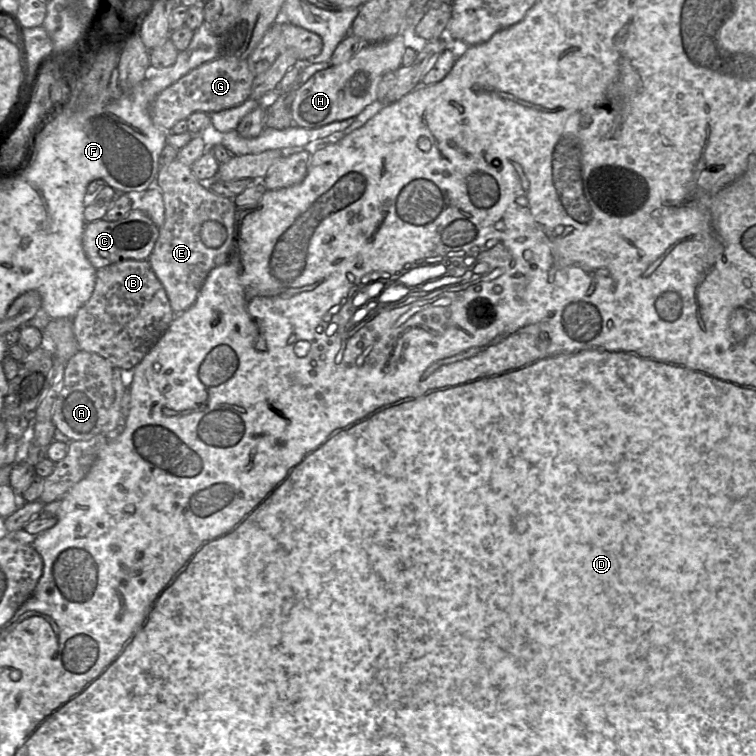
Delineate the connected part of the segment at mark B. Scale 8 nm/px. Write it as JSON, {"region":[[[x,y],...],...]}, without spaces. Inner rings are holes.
{"region":[[[126,259],[97,269],[93,293],[72,321],[79,351],[97,353],[108,360],[113,368],[132,371],[159,340],[176,315],[148,259]]]}

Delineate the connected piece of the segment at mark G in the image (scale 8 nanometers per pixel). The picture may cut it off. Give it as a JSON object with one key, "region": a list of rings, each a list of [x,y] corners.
{"region":[[[218,57],[162,90],[151,104],[150,117],[157,127],[170,131],[177,122],[186,120],[194,112],[211,114],[239,106],[250,97],[254,79],[247,59]]]}

